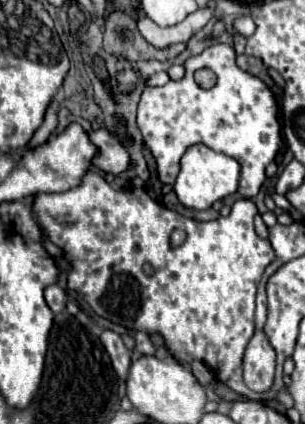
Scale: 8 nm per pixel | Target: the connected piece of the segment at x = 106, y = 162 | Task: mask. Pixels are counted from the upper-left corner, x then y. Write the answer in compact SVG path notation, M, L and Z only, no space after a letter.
M107 129L91 131L89 135L91 135L91 141L99 149L99 153L93 159L95 167L113 175L119 175L131 169L131 155L115 135L111 135Z

